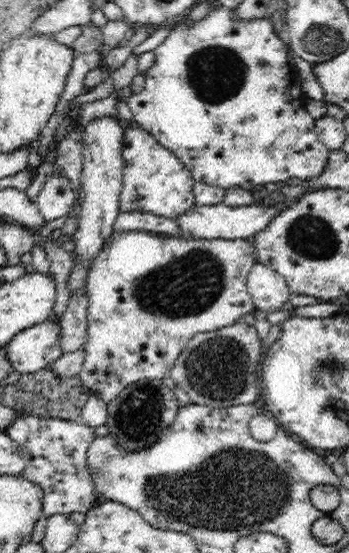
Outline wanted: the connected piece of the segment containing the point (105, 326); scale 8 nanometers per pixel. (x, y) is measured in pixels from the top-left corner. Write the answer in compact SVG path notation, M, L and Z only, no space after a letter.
M127 230L114 231L111 237L107 239L103 249L99 251L99 255L93 261L93 267L87 275L87 333L88 338L84 343L82 368L78 373L78 383L82 387L82 391L86 393L86 397L98 397L102 399L105 405L109 405L111 401L117 399L117 395L121 395L121 391L129 385L133 385L141 380L163 380L169 376L175 361L185 346L191 341L191 338L198 333L212 332L224 327L236 324L241 321L245 314L251 314L256 311L253 298L249 295L246 288L246 277L251 271L253 264L257 261L254 254L251 240L187 240L179 238L171 238L169 235L148 232L143 230Z

